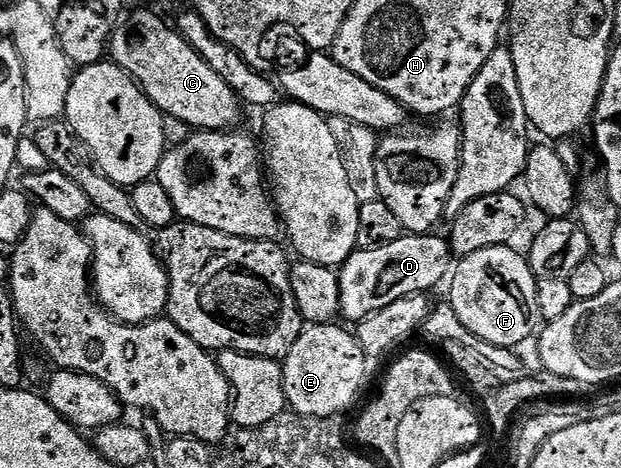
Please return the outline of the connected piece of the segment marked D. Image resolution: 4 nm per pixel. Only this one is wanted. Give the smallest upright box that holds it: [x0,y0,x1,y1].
[338,233,450,325]

